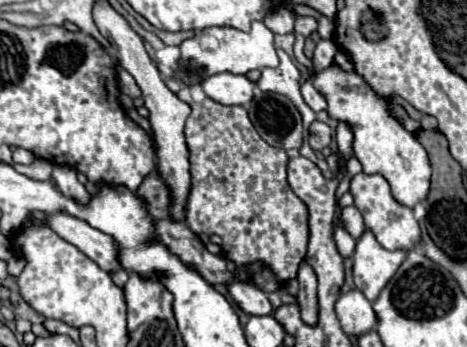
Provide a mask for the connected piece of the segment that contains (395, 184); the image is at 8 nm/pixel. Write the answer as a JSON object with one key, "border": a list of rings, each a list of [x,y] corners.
{"border":[[[330,63],[326,69],[322,69],[316,75],[314,85],[328,103],[328,117],[350,125],[354,133],[352,149],[356,159],[362,163],[362,171],[368,175],[378,173],[386,177],[392,195],[398,203],[414,207],[418,201],[422,201],[430,189],[432,169],[428,163],[428,155],[418,143],[416,135],[408,133],[404,125],[394,117],[392,107],[388,105],[388,101],[394,101],[394,97],[376,95],[376,91],[372,91],[364,77],[354,71],[344,71],[336,63]]]}

